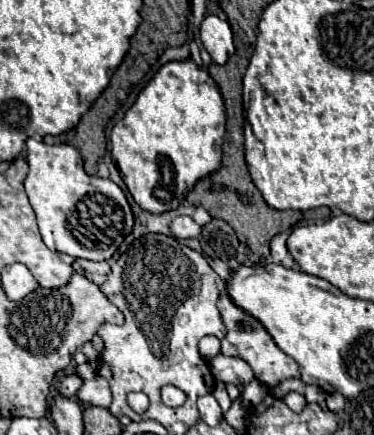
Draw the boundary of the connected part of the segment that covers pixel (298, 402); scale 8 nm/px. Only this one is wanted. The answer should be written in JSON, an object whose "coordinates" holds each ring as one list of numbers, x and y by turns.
{"coordinates":[[290,392,290,394,286,394,284,402,286,402,286,406,288,406,292,412,300,412,300,410,306,406,306,400,304,400,304,396,302,396,302,394,296,394,296,392]]}

